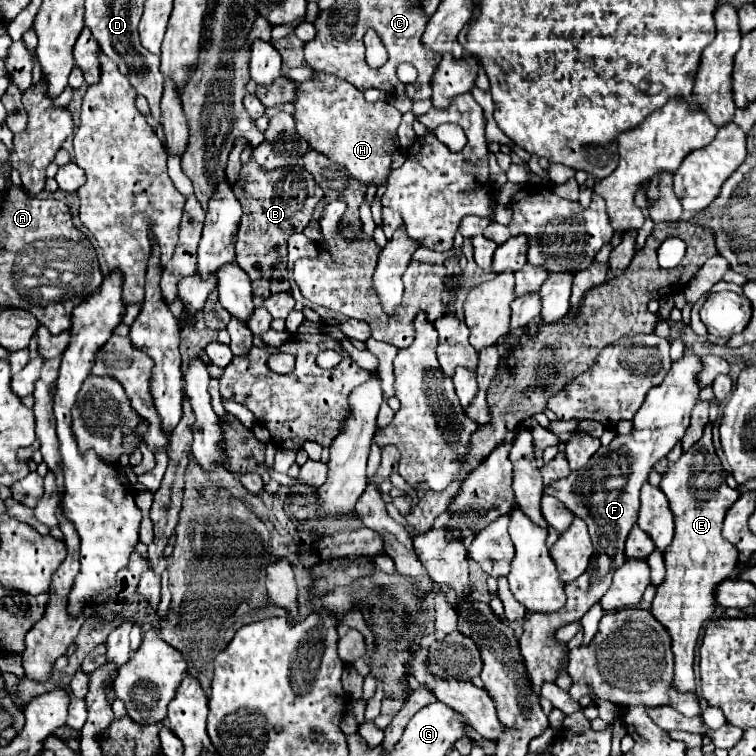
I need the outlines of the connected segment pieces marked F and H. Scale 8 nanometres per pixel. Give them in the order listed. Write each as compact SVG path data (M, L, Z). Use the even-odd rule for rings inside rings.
M684 349L684 357L672 363L672 369L664 377L664 381L658 387L650 389L644 405L636 411L632 419L632 433L616 435L616 451L612 447L602 447L596 453L600 457L592 457L588 461L588 467L580 469L578 473L570 473L568 479L560 479L554 485L546 487L544 493L560 499L570 511L576 513L576 517L586 521L594 541L594 573L582 573L572 585L564 587L568 601L560 611L564 613L562 619L566 625L580 621L588 613L588 609L602 599L612 583L614 571L624 565L624 541L638 521L640 487L648 481L654 465L664 459L686 433L690 411L696 405L700 393L700 387L696 383L700 369L700 357L692 349ZM598 557L604 557L606 565L602 565Z
M314 73L310 81L298 85L298 99L294 101L294 107L296 133L308 141L312 149L324 153L358 181L380 185L386 179L392 153L398 149L396 129L402 119L402 113L394 105L386 101L368 103L362 91L354 89L354 85L330 73Z

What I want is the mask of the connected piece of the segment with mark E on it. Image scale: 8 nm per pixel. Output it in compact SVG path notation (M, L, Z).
M696 443L692 449L700 453L684 453L680 461L670 465L666 475L661 477L660 489L668 497L676 531L672 545L662 553L666 577L656 589L650 609L650 613L670 633L674 649L674 689L682 693L696 691L692 671L694 649L704 621L708 621L718 607L716 587L722 581L728 581L732 575L734 579L738 577L738 551L722 537L722 521L730 505L740 497L740 491L728 487L726 471L714 453L714 445L710 445L710 449L698 449Z

